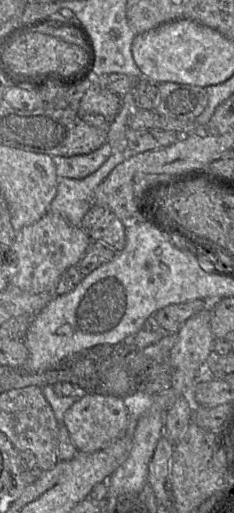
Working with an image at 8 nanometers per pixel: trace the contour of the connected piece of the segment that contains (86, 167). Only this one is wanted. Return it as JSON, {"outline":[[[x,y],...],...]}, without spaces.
{"outline":[[[106,142],[99,149],[85,155],[72,157],[52,157],[58,178],[84,179],[96,172],[113,154],[113,149]]]}

